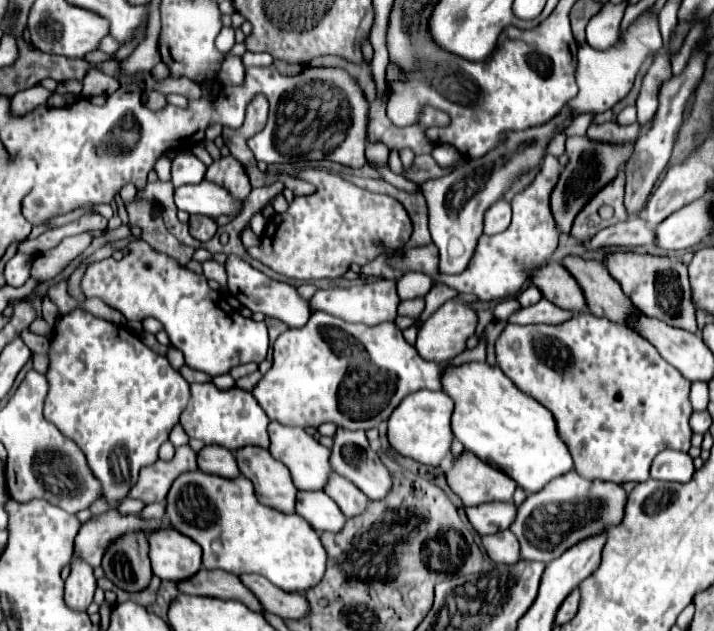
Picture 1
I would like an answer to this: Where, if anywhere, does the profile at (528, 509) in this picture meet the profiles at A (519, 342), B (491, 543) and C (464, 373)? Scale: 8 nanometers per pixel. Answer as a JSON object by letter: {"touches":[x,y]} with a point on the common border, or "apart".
{"A":{"touches":[596,479]},"B":{"touches":[518,542]},"C":{"touches":[548,482]}}

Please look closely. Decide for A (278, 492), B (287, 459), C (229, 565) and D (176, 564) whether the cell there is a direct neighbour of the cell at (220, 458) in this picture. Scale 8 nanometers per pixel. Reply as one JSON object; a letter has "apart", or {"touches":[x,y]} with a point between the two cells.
{"A":{"touches":[237,464]},"B":"apart","C":{"touches":[218,475]},"D":"apart"}

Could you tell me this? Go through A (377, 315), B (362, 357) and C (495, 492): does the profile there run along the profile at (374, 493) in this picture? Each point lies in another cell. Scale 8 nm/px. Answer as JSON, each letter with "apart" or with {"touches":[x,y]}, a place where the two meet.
{"A":"apart","B":{"touches":[353,430]},"C":"apart"}

